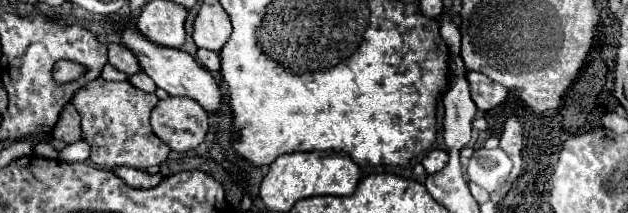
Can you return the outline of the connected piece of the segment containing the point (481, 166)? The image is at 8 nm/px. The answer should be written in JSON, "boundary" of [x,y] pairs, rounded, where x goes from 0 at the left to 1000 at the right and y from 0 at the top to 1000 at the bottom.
{"boundary":[[[763,695],[753,714],[747,779],[744,779],[744,826],[750,854],[763,864],[772,883],[779,911],[791,901],[798,864],[807,854],[811,808],[814,808],[814,742],[798,704],[798,695]]]}

